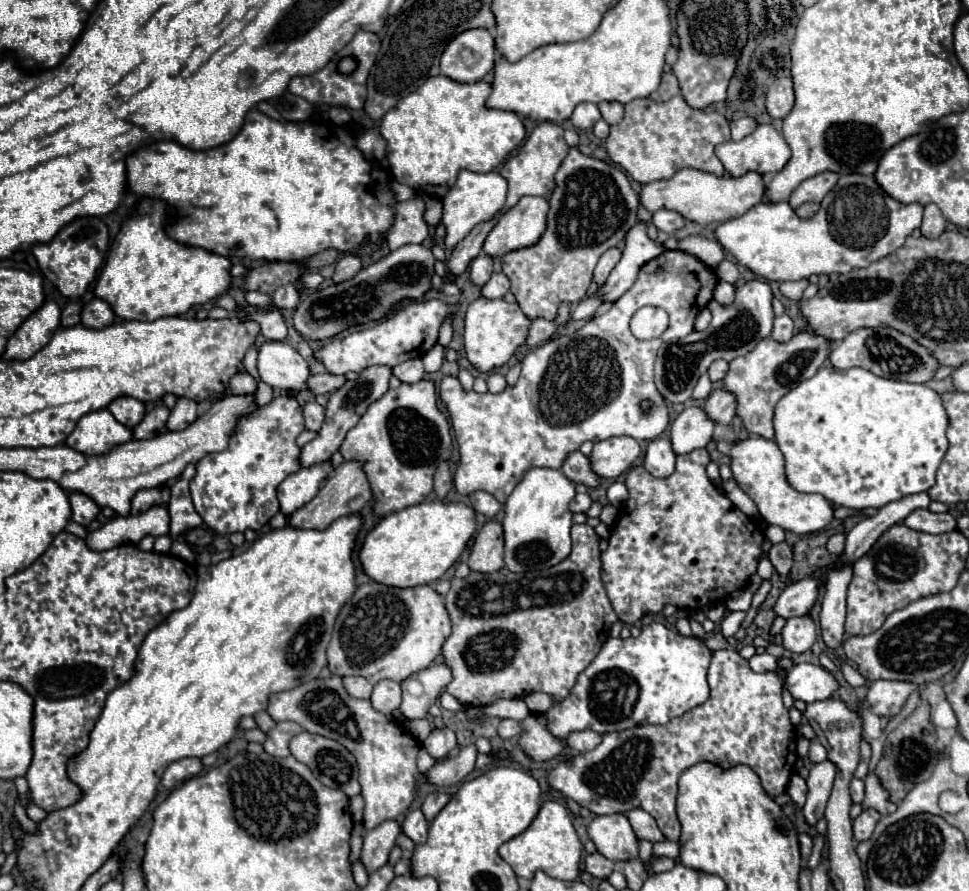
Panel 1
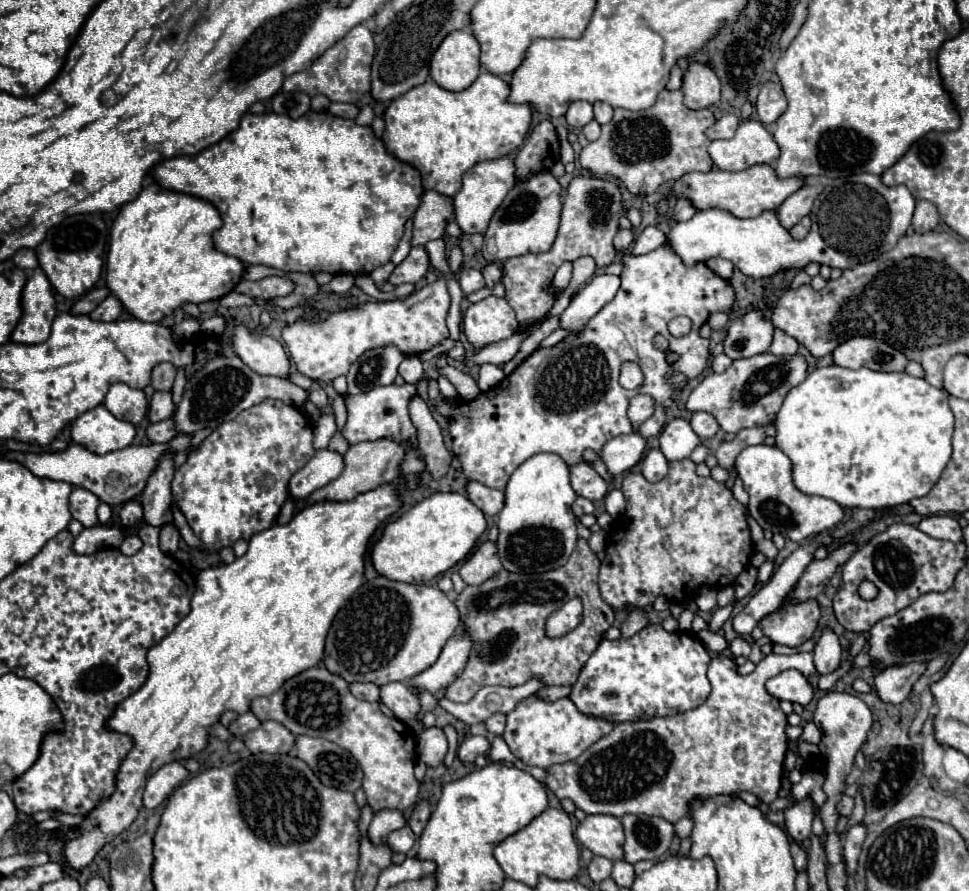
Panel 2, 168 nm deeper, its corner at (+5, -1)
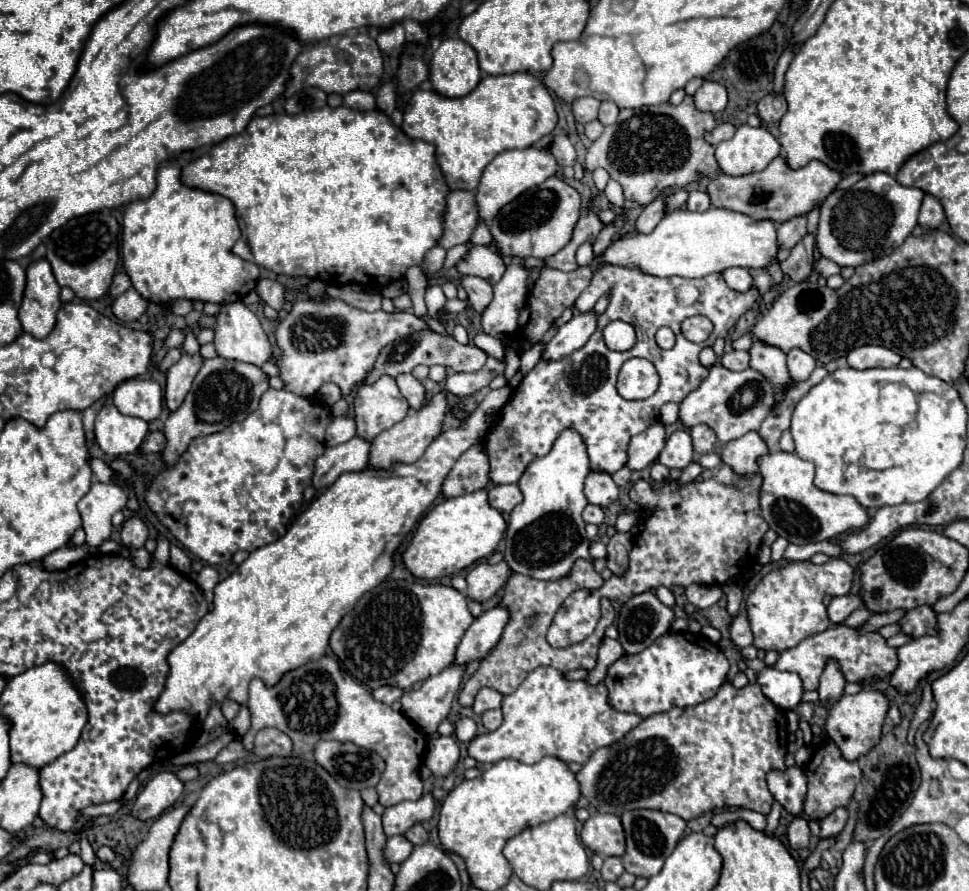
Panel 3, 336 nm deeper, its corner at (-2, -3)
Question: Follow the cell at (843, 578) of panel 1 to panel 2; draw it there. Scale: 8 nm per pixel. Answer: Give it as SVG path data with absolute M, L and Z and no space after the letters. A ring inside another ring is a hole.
M831 626L823 628L821 638L813 650L813 660L819 674L829 674L841 664L841 644Z

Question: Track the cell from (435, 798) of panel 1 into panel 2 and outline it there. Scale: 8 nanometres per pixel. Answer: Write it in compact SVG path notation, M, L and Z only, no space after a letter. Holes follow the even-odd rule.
M429 800L417 802L417 806L413 808L413 814L411 814L411 818L409 818L409 826L411 826L411 830L415 832L415 836L421 836L425 824L427 824L427 820L429 820L429 816L431 816L431 804L429 804Z

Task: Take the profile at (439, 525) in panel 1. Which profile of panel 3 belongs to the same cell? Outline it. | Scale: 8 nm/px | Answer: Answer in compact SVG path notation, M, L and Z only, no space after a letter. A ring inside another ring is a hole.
M478 490L472 494L464 494L458 498L450 498L434 506L418 524L414 532L414 540L404 552L406 568L426 580L438 580L444 576L452 576L482 558L488 558L500 544L506 532L506 520L502 512L490 506L488 490Z

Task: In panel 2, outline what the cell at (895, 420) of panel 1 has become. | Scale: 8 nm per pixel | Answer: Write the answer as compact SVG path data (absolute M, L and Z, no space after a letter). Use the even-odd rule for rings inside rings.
M827 366L813 370L805 382L791 388L775 420L775 442L793 464L793 482L805 494L835 500L845 508L897 506L925 496L939 480L951 458L953 414L947 404L949 394L921 378L905 372L885 374L869 368L849 370Z

